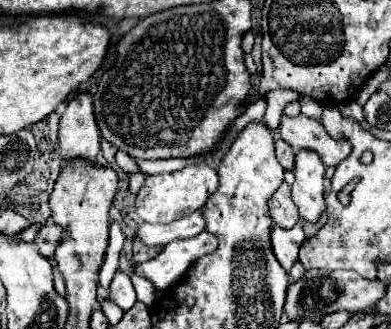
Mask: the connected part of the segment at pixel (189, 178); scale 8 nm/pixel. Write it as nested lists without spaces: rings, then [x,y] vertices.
[[[192,164],[172,174],[148,176],[140,192],[136,194],[136,212],[148,224],[168,224],[178,218],[184,218],[204,206],[210,194],[218,188],[218,174],[208,164]]]

